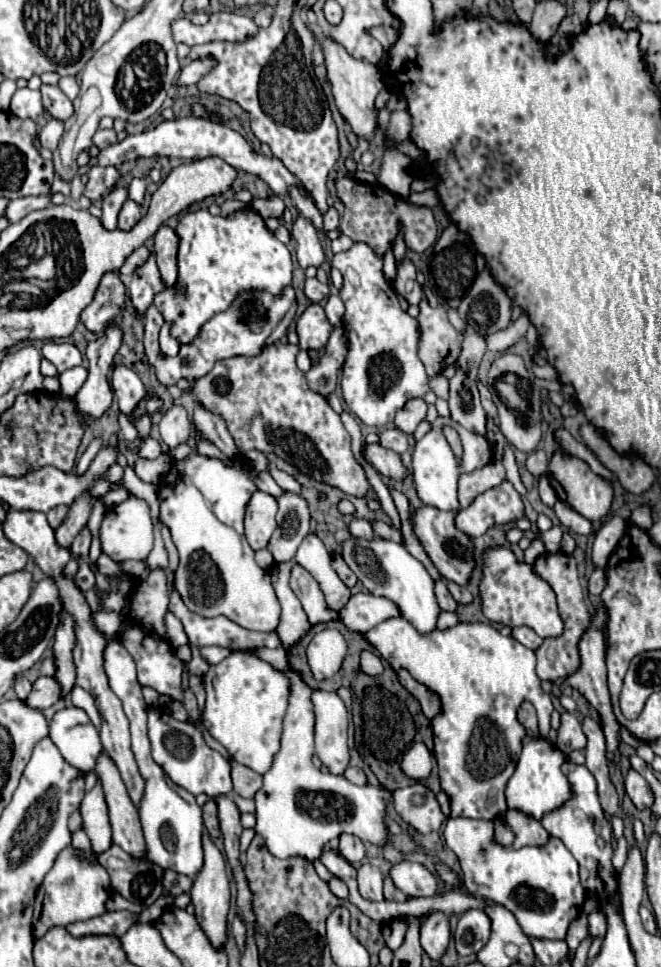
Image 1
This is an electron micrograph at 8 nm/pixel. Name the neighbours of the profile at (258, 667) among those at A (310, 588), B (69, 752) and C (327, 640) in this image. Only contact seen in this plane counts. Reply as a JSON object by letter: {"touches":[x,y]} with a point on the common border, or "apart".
{"A":"apart","B":"apart","C":"apart"}

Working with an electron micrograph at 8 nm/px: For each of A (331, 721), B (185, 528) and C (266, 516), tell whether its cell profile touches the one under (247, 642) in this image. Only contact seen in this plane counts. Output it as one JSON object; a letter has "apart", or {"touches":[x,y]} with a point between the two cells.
{"A":"apart","B":{"touches":[217,615]},"C":"apart"}

